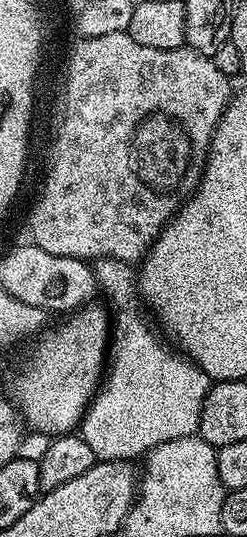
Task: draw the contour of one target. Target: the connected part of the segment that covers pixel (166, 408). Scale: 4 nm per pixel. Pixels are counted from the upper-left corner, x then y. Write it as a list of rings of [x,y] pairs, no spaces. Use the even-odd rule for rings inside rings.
[[[97,260],[94,261],[93,267],[102,293],[104,290],[107,294],[108,302],[106,303],[112,309],[115,307],[119,311],[119,317],[116,320],[114,317],[113,327],[109,332],[109,363],[106,365],[99,390],[83,415],[81,435],[85,442],[89,442],[89,450],[93,450],[96,461],[126,460],[131,462],[136,459],[134,456],[146,457],[147,453],[157,446],[165,442],[173,442],[173,438],[196,435],[199,430],[203,399],[207,397],[207,391],[211,388],[213,381],[182,351],[171,352],[172,345],[150,319],[147,321],[143,316],[135,316],[139,308],[141,309],[141,297],[136,269],[128,261]]]

